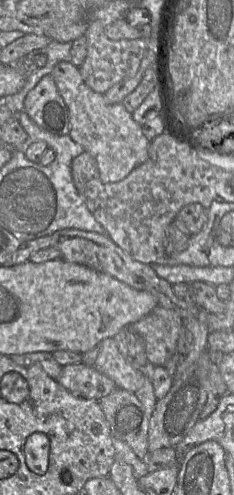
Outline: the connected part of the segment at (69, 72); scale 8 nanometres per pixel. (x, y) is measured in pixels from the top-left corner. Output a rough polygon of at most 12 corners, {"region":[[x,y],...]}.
{"region":[[58,62],[50,74],[68,135],[103,183],[148,159],[151,141],[122,103]]}

